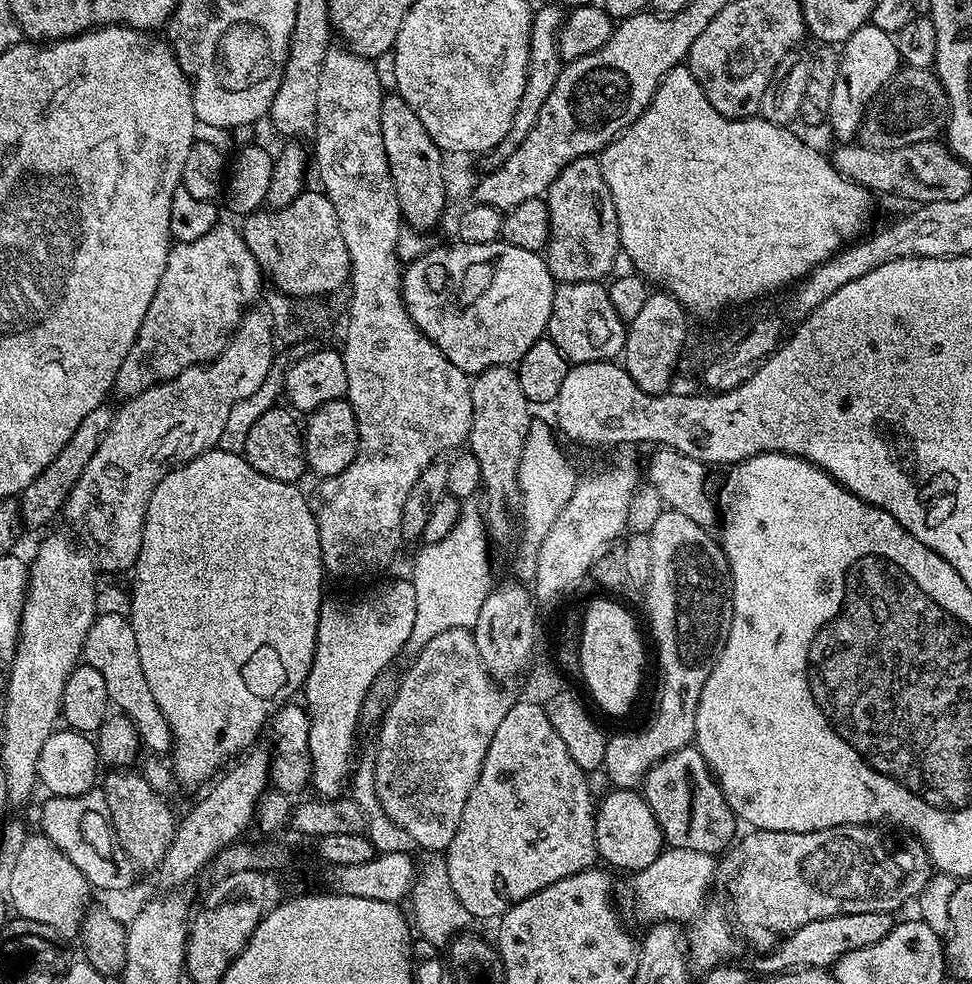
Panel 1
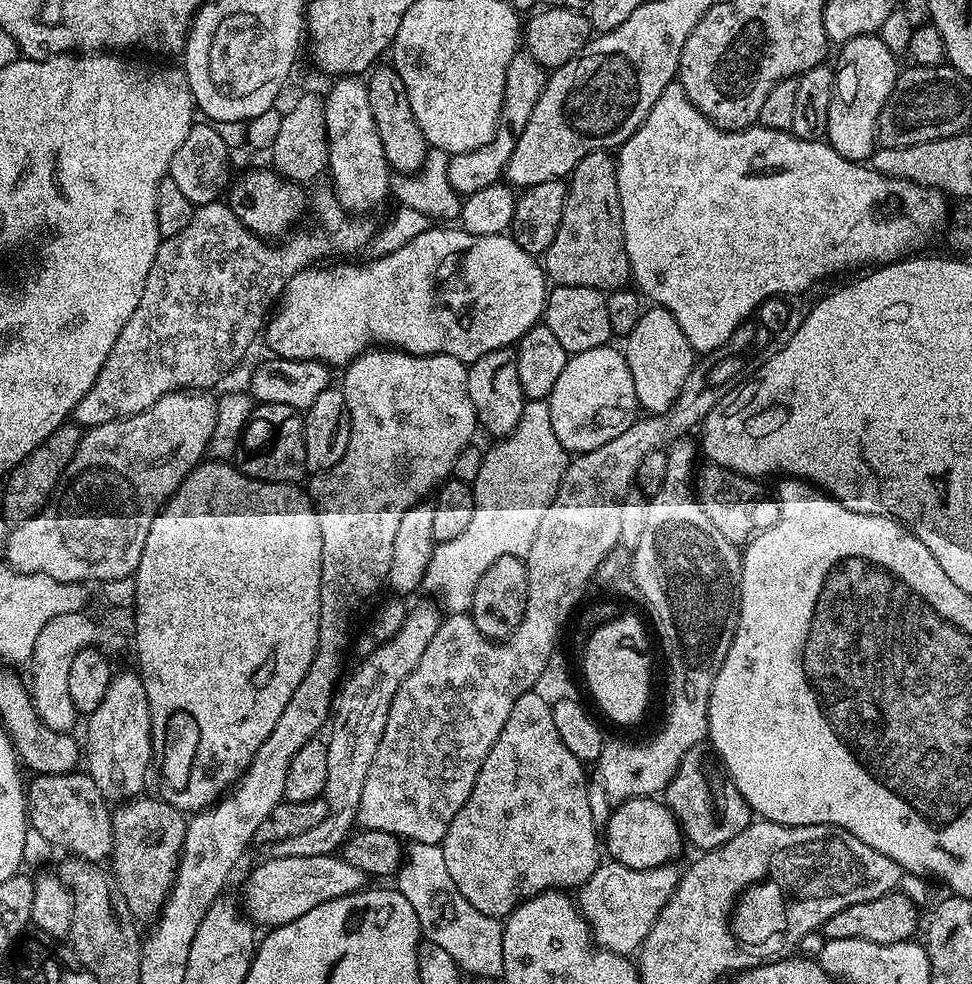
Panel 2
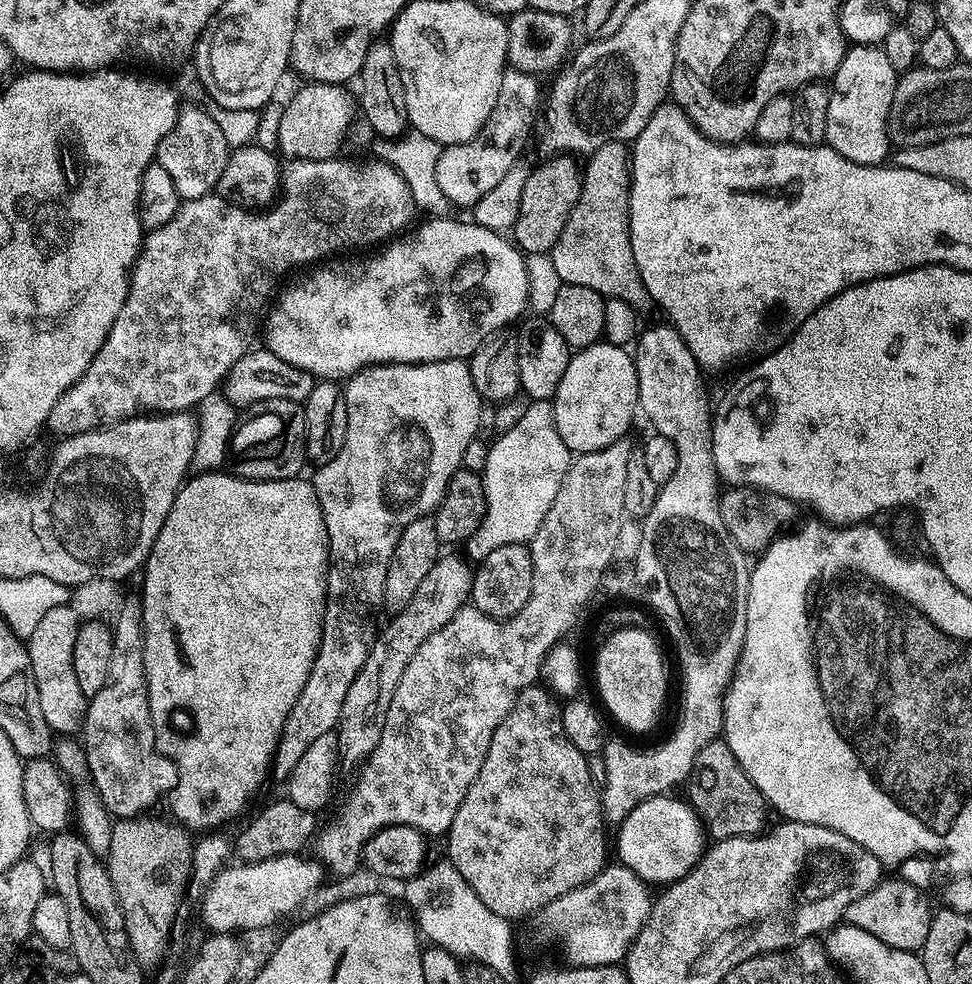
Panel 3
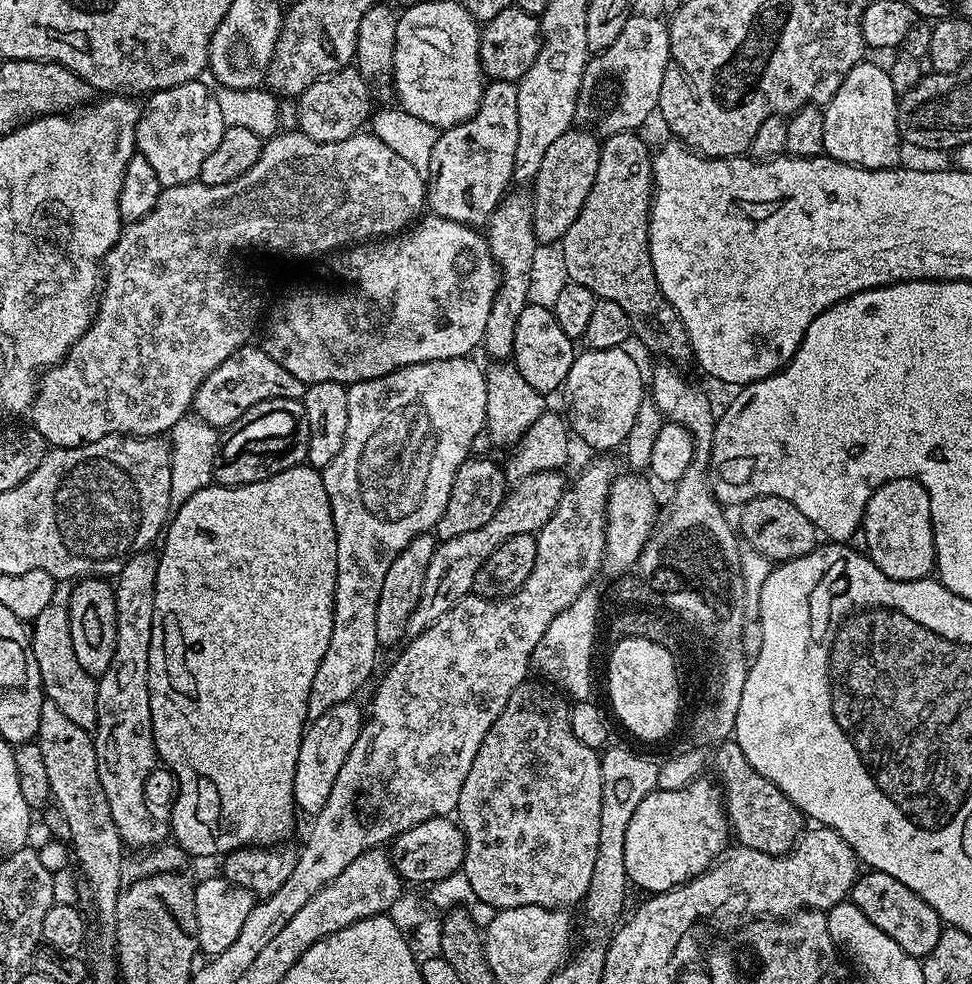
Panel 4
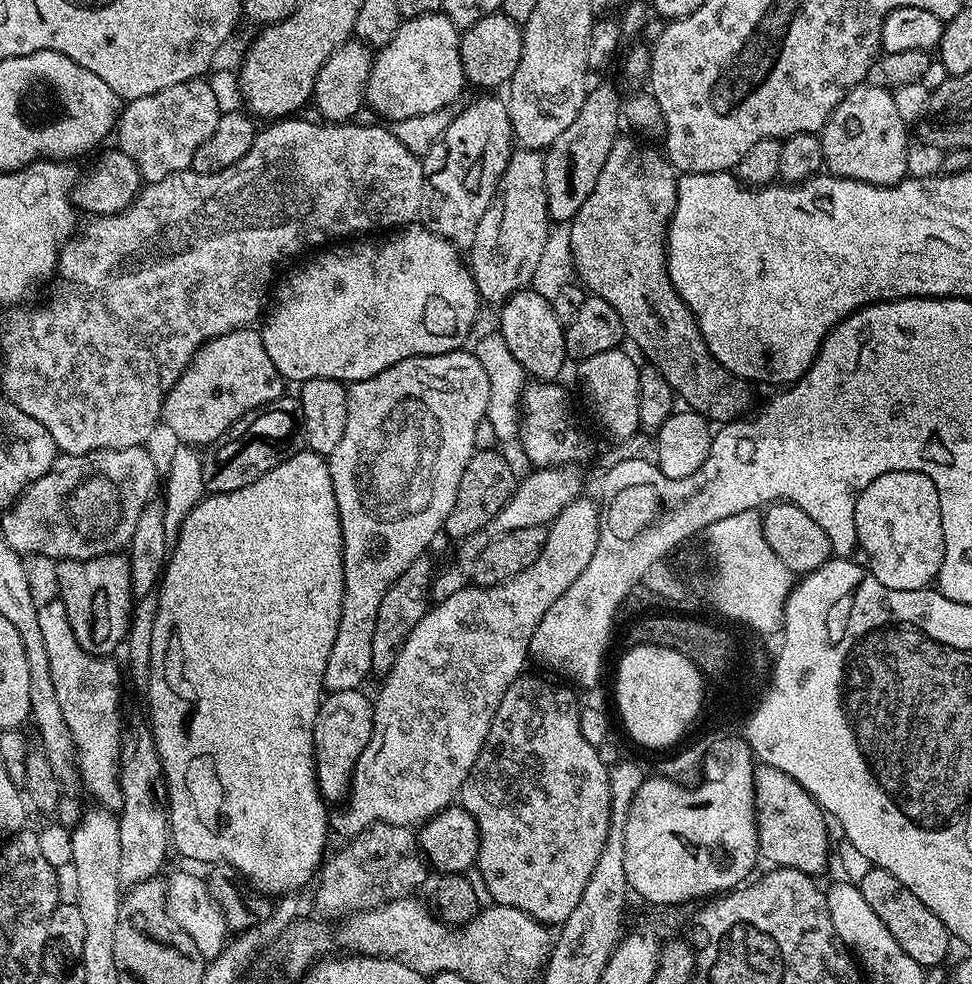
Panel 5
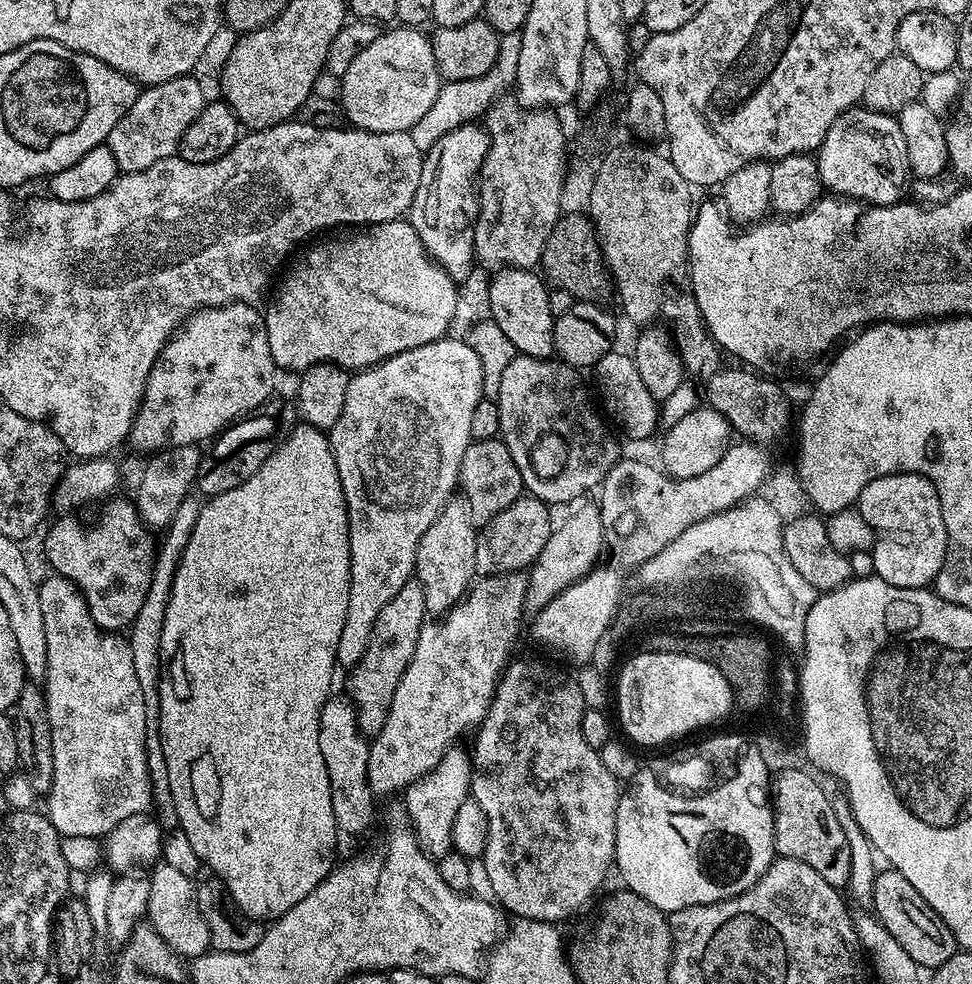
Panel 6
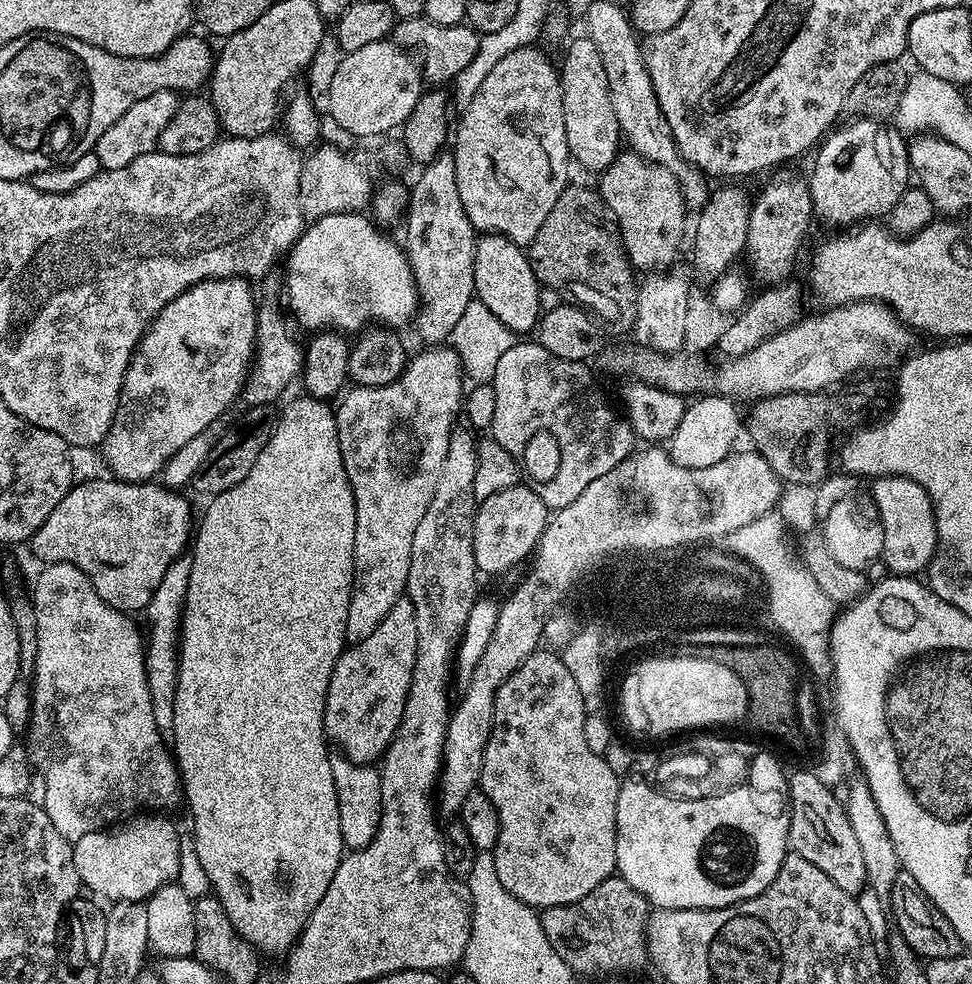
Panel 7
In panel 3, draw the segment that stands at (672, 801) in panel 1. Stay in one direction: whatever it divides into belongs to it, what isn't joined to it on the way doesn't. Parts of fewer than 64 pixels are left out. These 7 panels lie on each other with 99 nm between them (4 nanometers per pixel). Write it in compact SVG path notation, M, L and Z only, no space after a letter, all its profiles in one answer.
M722 738L714 742L706 742L702 750L698 750L698 758L694 758L694 766L686 781L686 799L694 811L700 815L700 823L706 826L706 832L713 841L734 838L735 836L759 836L765 831L764 823L768 820L770 805L763 794L750 782L750 778L742 770L742 766L734 758L730 746Z

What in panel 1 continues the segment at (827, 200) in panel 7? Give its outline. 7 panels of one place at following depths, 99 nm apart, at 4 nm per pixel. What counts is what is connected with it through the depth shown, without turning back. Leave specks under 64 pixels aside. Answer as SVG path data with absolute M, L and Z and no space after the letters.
M871 22L863 24L839 49L840 65L838 66L838 78L834 81L834 95L830 97L830 110L828 111L827 127L832 127L832 132L837 136L837 141L852 142L860 135L860 123L868 103L880 92L881 88L900 71L900 55L896 49L896 41L893 33L886 30L878 30Z

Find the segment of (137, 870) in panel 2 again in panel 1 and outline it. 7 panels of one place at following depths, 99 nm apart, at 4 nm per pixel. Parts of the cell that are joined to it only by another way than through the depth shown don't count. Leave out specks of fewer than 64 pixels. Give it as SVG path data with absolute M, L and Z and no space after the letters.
M108 770L102 776L102 791L106 798L108 817L116 831L118 842L122 850L130 857L137 869L159 869L162 858L166 858L166 850L174 842L177 813L172 813L168 806L169 801L146 782L146 778L139 771L132 770Z

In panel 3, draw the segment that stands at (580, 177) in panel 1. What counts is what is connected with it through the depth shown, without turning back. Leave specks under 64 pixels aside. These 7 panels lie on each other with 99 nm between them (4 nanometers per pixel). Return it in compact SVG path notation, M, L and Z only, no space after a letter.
M611 140L587 157L588 165L582 168L582 190L578 194L578 202L574 202L574 210L570 210L570 218L566 218L566 226L562 226L562 234L552 248L550 259L560 284L574 286L590 286L598 295L610 300L621 300L644 314L647 308L653 307L650 294L638 274L638 266L634 262L634 250L630 246L630 222L628 207L632 190L632 161L630 148L625 141Z

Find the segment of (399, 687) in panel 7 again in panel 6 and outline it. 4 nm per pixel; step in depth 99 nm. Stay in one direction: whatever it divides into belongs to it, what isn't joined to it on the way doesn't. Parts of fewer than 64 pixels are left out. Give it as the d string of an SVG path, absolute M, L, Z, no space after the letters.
M415 578L408 580L390 602L378 614L374 622L374 634L370 634L370 646L366 646L366 654L347 673L347 699L356 708L356 721L360 731L369 738L375 738L386 722L386 714L390 710L390 702L394 702L394 690L398 690L398 682L402 682L402 674L406 674L406 666L410 666L410 658L414 658L414 646L418 646L418 634L426 623L426 594L422 594L422 586Z

